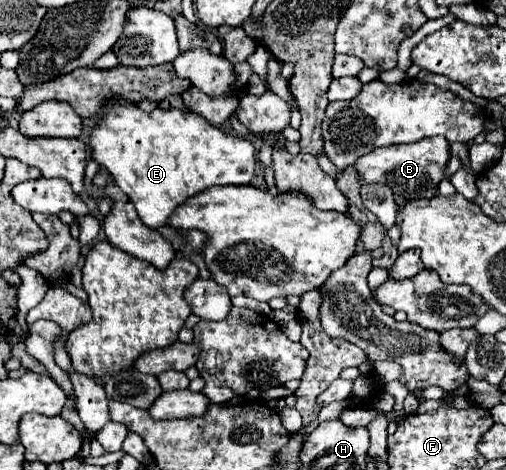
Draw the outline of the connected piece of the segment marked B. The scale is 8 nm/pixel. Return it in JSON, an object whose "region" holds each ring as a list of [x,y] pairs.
{"region":[[[435,136],[424,138],[422,142],[412,142],[402,146],[384,146],[384,148],[372,150],[370,154],[358,158],[354,168],[358,172],[360,184],[380,182],[390,186],[396,196],[414,200],[414,198],[434,198],[438,194],[438,184],[444,178],[448,160],[450,160],[450,144],[443,136]]]}

